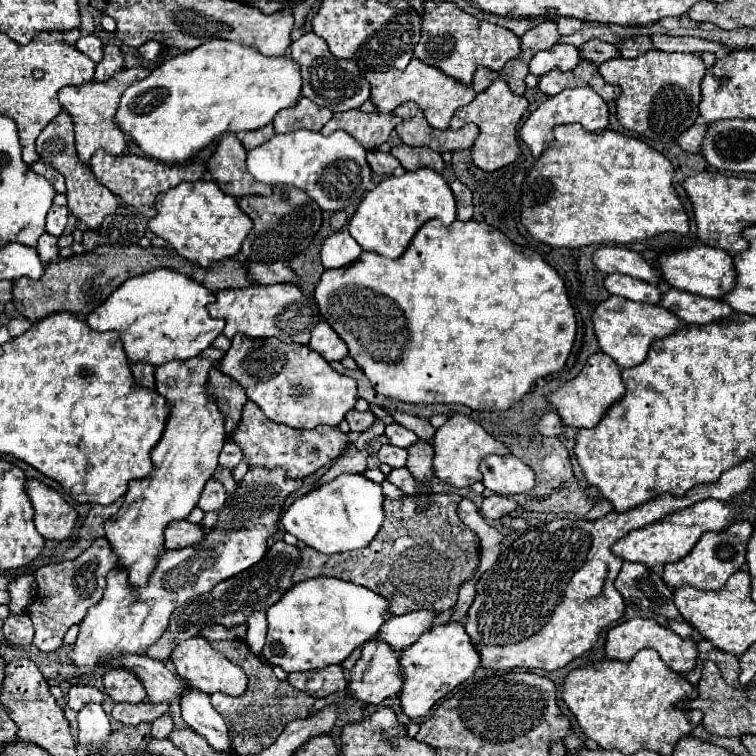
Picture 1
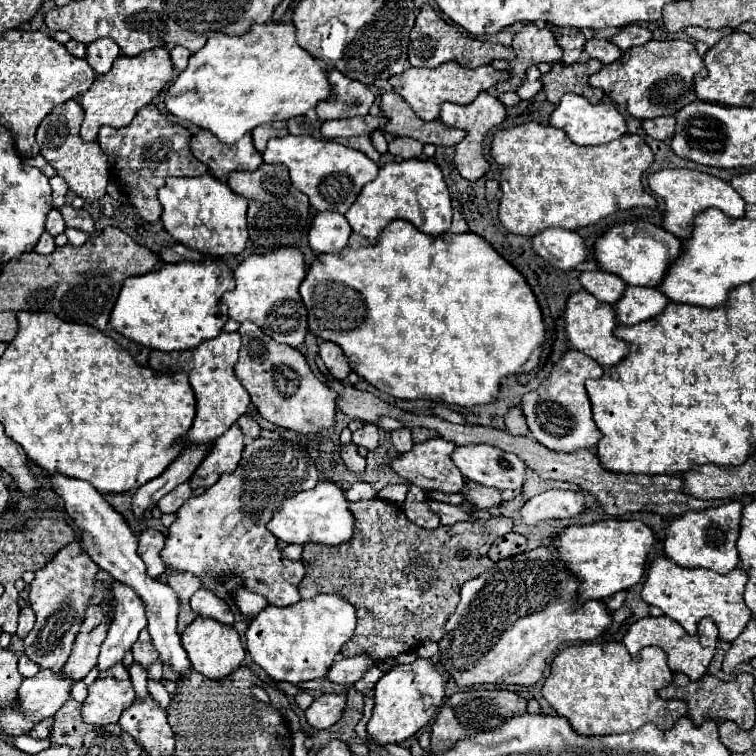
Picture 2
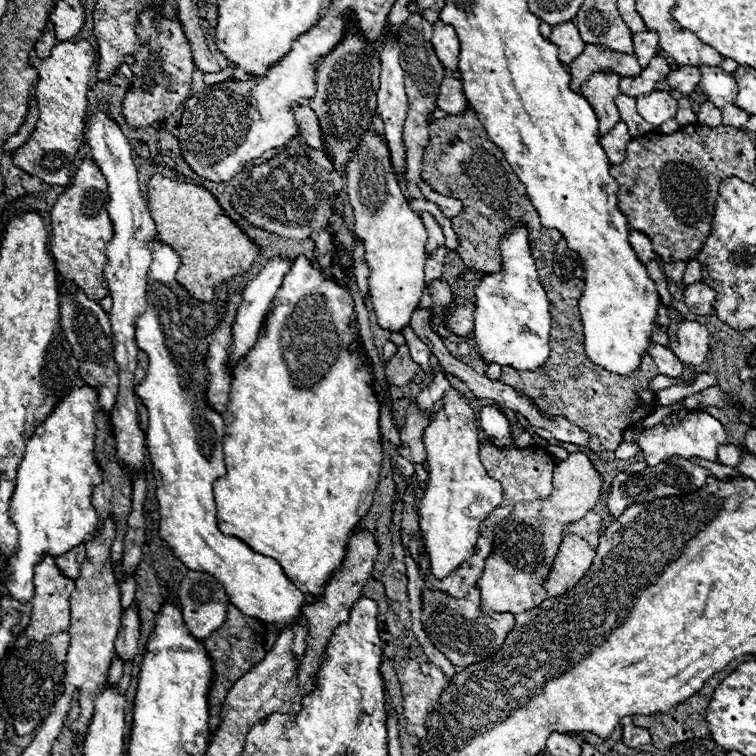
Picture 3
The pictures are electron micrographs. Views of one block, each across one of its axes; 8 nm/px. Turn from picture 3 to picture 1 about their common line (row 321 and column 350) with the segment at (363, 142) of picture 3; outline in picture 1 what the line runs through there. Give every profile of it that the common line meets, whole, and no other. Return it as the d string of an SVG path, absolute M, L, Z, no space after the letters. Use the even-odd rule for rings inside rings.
M236 334L230 350L220 362L220 370L232 376L270 420L292 428L316 428L320 424L338 426L346 412L356 406L358 398L358 384L354 378L338 374L308 346L284 344L278 338L252 340Z

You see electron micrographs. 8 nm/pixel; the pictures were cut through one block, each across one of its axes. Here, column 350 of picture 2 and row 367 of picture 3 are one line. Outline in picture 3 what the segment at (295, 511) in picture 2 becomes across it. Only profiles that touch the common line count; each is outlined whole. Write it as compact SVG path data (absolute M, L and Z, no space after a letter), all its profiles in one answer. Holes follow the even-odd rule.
M524 226L512 228L502 240L504 270L486 274L474 292L474 344L476 352L486 362L512 366L516 370L536 370L550 354L550 310L548 298L540 284L534 258L528 250L528 236Z

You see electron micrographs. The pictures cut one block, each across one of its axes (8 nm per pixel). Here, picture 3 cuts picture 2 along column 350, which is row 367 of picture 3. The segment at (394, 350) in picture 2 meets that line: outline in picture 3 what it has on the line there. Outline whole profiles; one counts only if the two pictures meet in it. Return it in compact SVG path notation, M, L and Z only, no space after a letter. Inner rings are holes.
M298 256L272 300L254 348L234 370L230 402L224 412L226 476L214 482L218 528L278 560L296 588L316 598L340 568L348 538L368 514L382 468L380 402L364 356L348 350L356 336L358 322L350 290L324 278L322 270L306 256Z

